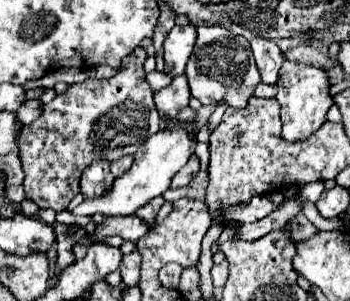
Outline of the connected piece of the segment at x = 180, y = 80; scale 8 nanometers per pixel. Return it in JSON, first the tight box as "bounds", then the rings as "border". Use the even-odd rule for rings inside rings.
{"bounds":[154,75,190,121],"border":[[[186,75],[174,77],[174,81],[168,87],[154,93],[154,105],[156,105],[162,121],[174,119],[178,115],[178,111],[188,105],[188,99],[190,99],[190,89],[188,89]]]}

